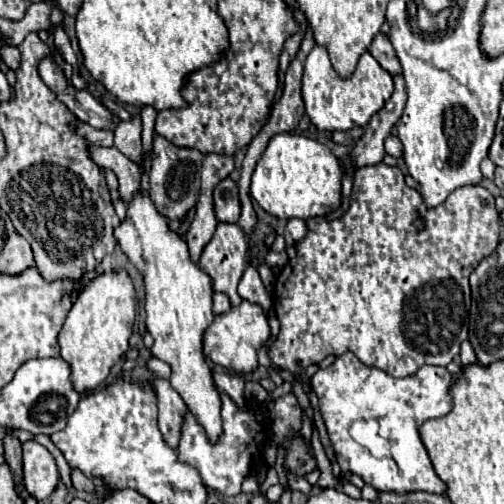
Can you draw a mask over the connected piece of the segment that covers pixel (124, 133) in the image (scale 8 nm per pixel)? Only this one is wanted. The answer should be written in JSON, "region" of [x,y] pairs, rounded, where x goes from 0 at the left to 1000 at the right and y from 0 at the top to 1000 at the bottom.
{"region":[[[262,228],[254,240],[238,240],[234,252],[226,256],[226,292],[266,323],[274,323],[282,312],[278,260],[282,260],[278,228]]]}

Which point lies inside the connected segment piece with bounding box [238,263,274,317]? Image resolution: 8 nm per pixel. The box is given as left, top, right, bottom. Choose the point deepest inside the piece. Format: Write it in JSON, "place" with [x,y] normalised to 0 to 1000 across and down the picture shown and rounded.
{"place":[496,569]}

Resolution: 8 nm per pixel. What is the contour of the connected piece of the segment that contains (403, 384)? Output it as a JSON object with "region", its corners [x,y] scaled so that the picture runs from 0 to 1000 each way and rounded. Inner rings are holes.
{"region":[[[683,700],[655,728],[631,732],[631,740],[619,748],[619,768],[627,776],[635,819],[647,839],[647,855],[659,875],[667,915],[679,938],[702,938],[742,970],[770,978],[821,978],[821,974],[845,974],[869,982],[881,978],[885,962],[873,954],[849,911],[849,899],[829,863],[829,847],[849,831],[865,831],[893,819],[897,812],[893,764],[897,764],[897,744],[889,740],[885,728],[841,724],[821,744],[786,752],[754,732],[722,728],[698,700]]]}

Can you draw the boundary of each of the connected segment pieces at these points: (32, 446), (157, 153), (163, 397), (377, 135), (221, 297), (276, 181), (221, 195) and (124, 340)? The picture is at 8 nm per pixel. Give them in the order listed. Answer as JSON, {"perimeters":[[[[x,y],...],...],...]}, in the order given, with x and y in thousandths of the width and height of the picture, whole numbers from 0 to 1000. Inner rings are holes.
{"perimeters":[[[[71,875],[48,879],[48,962],[75,994],[91,990],[115,962],[119,942],[103,899]]],[[[306,268],[306,312],[298,339],[298,391],[313,407],[313,419],[333,435],[353,435],[369,427],[397,383],[397,339],[401,339],[405,304],[377,292],[353,292],[325,276],[321,268]]],[[[306,748],[306,776],[313,784],[313,843],[325,863],[325,875],[337,887],[353,887],[357,875],[357,847],[361,847],[361,823],[369,815],[369,800],[361,788],[341,772],[333,752]]],[[[798,149],[782,153],[782,169],[786,169],[786,181],[762,204],[762,212],[734,236],[734,244],[722,256],[718,276],[706,280],[702,296],[694,300],[702,335],[722,331],[722,327],[746,327],[766,308],[762,304],[762,276],[774,268],[790,232],[798,232],[798,220],[806,208],[802,153]]],[[[425,581],[425,621],[429,621],[429,625],[433,625],[433,621],[448,621],[456,609],[460,609],[460,601],[456,601],[452,585],[444,585],[444,581]]],[[[552,264],[532,280],[528,300],[508,323],[496,383],[528,423],[556,435],[651,427],[679,407],[675,319],[647,288],[623,276],[587,264]]],[[[456,351],[437,359],[425,375],[425,419],[429,419],[433,438],[472,442],[472,435],[476,435],[472,371]]],[[[222,534],[187,546],[155,581],[127,649],[115,665],[119,708],[143,728],[147,772],[159,780],[194,768],[254,692],[270,637],[270,577],[250,534]]]]}

